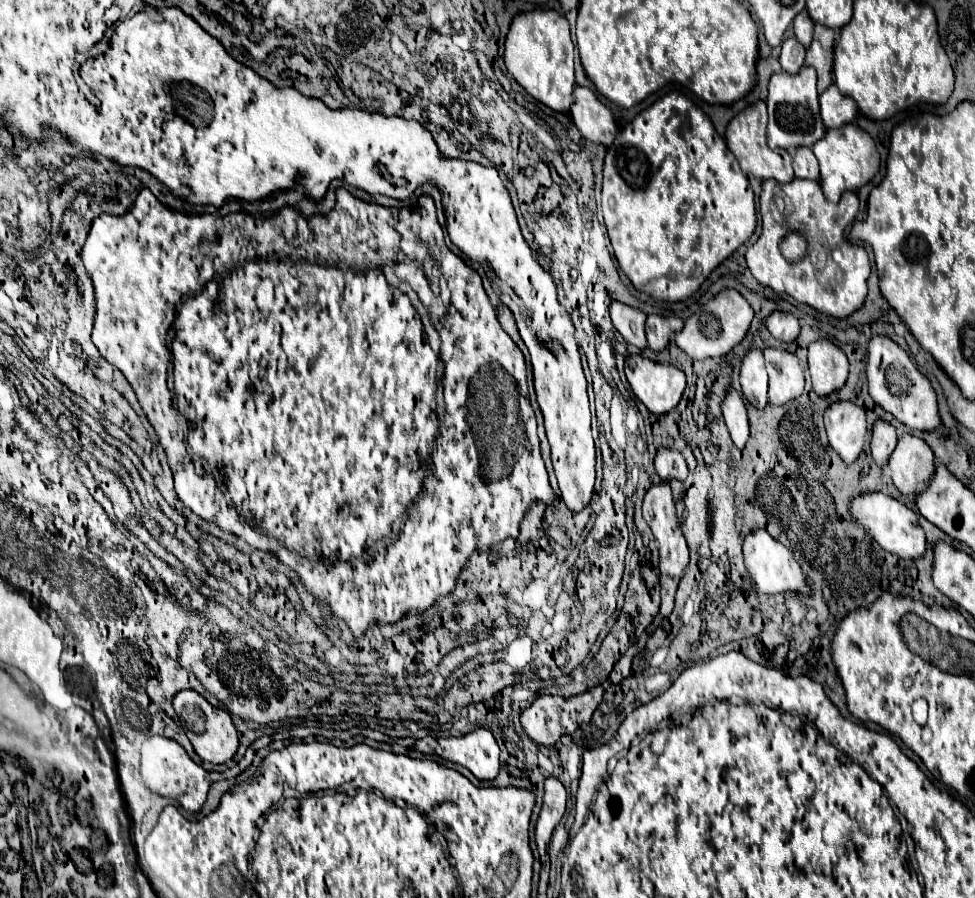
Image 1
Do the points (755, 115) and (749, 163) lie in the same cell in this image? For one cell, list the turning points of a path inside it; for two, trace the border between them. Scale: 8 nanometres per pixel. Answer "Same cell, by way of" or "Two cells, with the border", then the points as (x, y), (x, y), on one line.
Same cell, by way of (752, 140)

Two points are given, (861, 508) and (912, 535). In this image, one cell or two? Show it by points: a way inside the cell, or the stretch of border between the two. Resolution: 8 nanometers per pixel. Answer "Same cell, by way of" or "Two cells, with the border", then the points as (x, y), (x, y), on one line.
Same cell, by way of (908, 529)

